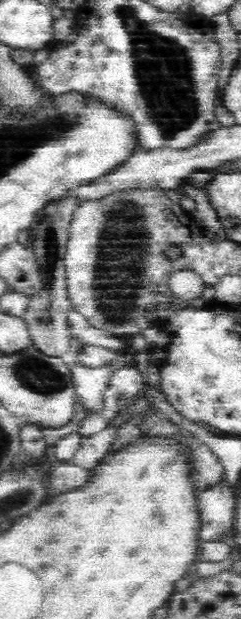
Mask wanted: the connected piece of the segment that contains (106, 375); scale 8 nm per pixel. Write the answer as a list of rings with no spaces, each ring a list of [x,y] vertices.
[[[75,364],[72,367],[75,391],[81,396],[83,409],[94,410],[99,413],[103,409],[100,399],[107,380],[113,375],[113,365],[109,364],[103,369],[87,369]]]

